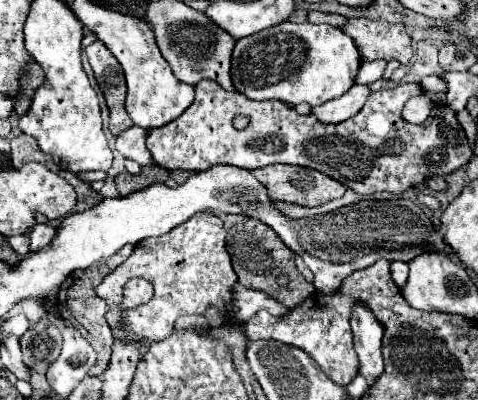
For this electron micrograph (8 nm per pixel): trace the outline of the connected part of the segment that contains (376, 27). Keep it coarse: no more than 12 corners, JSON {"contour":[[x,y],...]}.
{"contour":[[348,19],[362,61],[412,59],[402,23]]}

